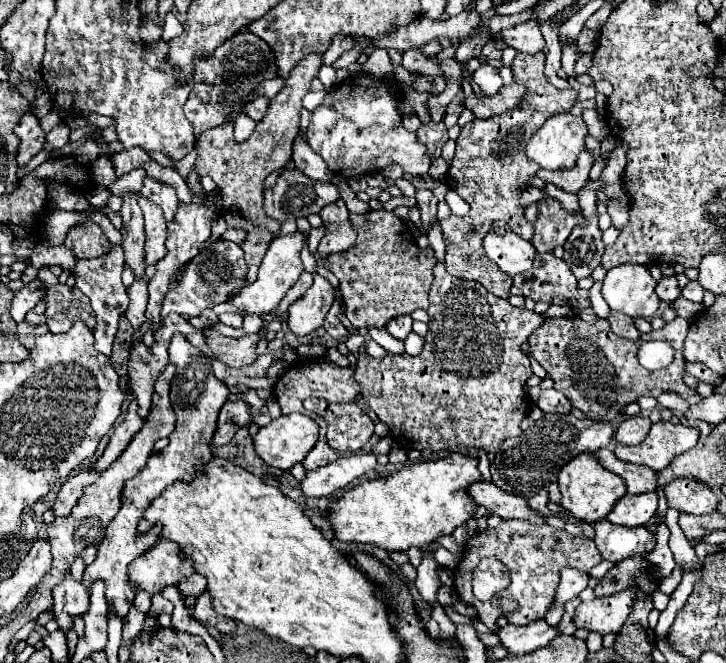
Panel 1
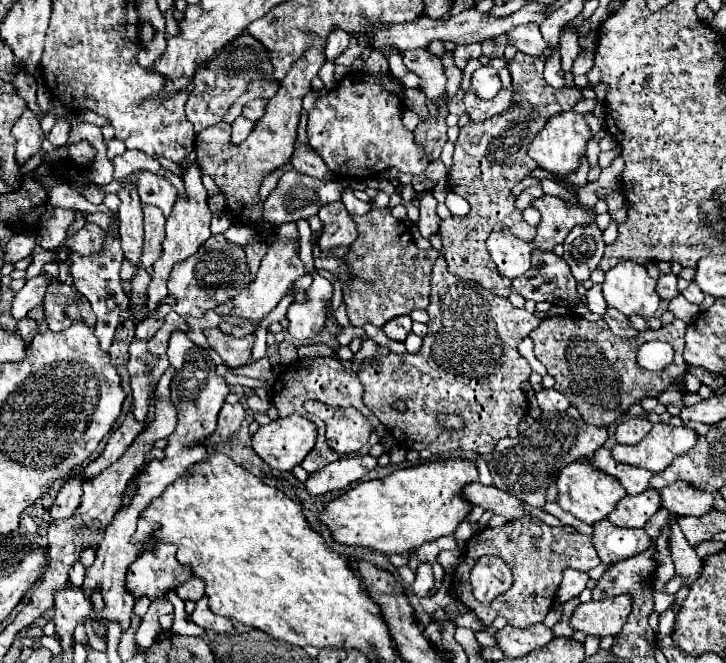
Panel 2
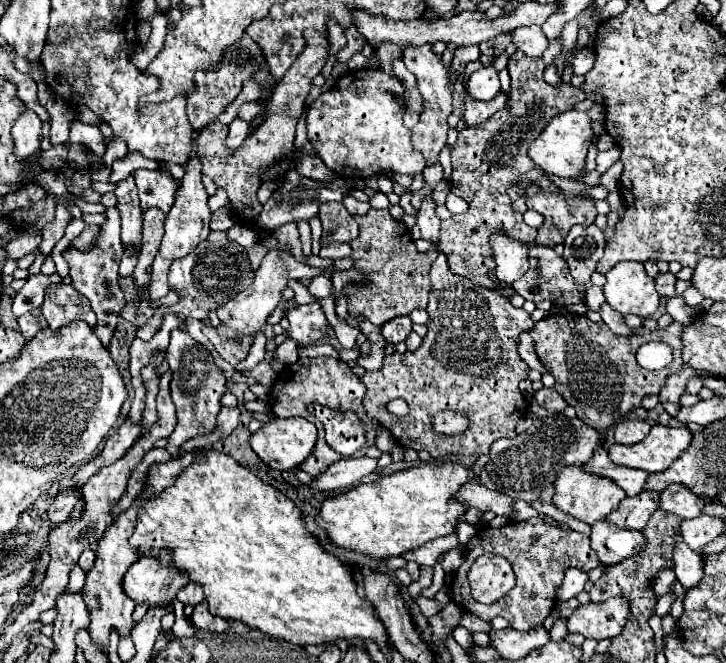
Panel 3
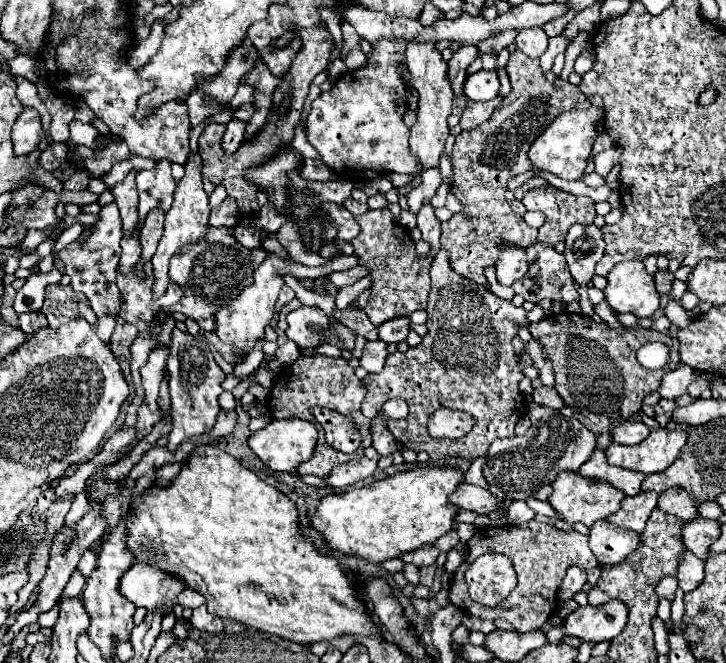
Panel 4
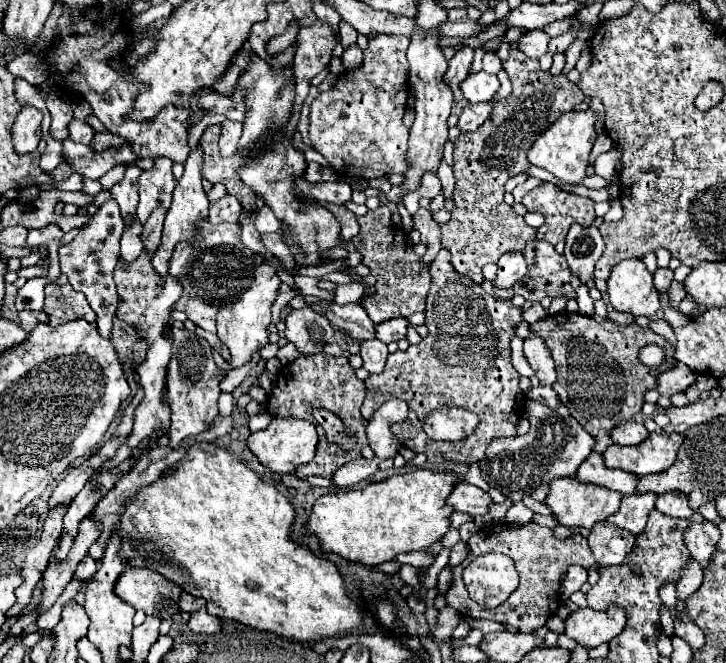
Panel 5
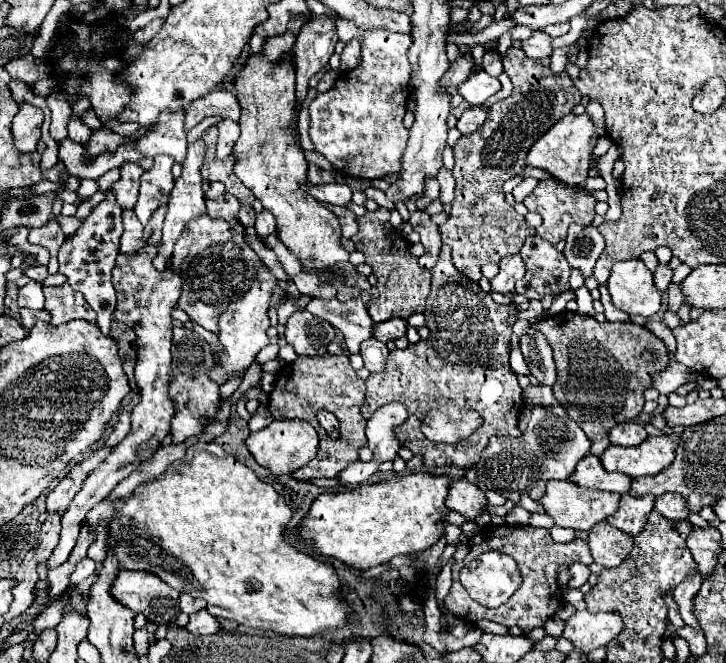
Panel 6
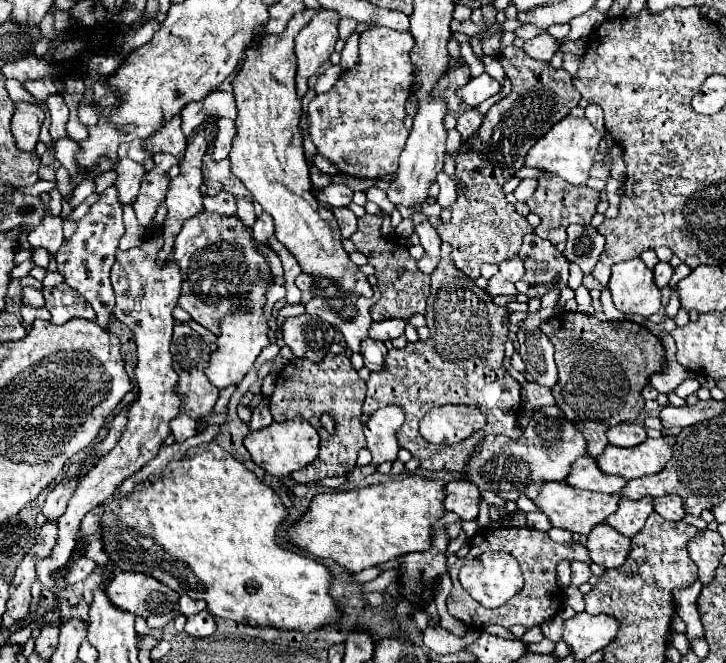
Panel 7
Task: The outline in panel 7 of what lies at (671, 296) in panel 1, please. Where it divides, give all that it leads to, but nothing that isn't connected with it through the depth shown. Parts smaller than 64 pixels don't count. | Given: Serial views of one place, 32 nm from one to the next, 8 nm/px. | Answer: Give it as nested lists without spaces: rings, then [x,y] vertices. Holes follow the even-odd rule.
[[[658,262],[658,266],[654,268],[654,280],[656,280],[656,286],[658,286],[660,290],[666,288],[668,282],[670,282],[670,278],[672,278],[672,274],[674,274],[674,270],[672,270],[670,264]]]

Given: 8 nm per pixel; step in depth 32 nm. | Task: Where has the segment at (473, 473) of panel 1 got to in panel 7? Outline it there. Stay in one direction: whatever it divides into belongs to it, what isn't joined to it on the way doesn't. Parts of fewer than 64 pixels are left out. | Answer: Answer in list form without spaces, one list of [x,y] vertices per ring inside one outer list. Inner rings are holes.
[[[396,476],[388,482],[344,490],[344,492],[328,492],[318,494],[312,502],[308,512],[288,530],[290,542],[306,548],[314,558],[330,558],[338,564],[342,564],[350,572],[360,572],[370,566],[384,564],[396,556],[404,556],[410,552],[422,552],[428,550],[432,544],[432,524],[440,520],[444,510],[444,480],[428,480],[422,476]]]

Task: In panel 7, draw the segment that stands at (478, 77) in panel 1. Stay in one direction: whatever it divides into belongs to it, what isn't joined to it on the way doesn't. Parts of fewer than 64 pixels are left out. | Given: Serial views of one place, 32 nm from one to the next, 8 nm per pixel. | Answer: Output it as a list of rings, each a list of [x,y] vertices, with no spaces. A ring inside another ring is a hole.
[[[482,72],[480,76],[474,76],[468,80],[466,86],[462,86],[458,90],[458,96],[470,106],[476,108],[478,104],[482,104],[486,98],[494,96],[500,90],[500,82],[492,76],[488,76],[486,72]]]

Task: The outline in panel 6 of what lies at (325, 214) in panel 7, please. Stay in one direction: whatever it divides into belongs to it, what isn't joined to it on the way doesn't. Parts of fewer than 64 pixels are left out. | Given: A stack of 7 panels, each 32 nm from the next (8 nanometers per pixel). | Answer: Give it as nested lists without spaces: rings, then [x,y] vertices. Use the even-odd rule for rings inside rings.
[[[304,16],[290,20],[284,34],[266,40],[264,56],[250,54],[248,62],[236,76],[234,86],[242,104],[242,132],[234,146],[234,172],[262,202],[262,206],[276,216],[280,240],[302,262],[304,268],[330,268],[334,274],[342,274],[346,278],[344,284],[358,286],[362,292],[370,294],[366,276],[356,272],[356,268],[348,262],[348,250],[340,244],[340,222],[328,208],[324,208],[304,190],[308,162],[304,160],[304,150],[300,148],[296,130],[294,64],[292,60],[280,62],[280,56],[292,52],[302,24]]]

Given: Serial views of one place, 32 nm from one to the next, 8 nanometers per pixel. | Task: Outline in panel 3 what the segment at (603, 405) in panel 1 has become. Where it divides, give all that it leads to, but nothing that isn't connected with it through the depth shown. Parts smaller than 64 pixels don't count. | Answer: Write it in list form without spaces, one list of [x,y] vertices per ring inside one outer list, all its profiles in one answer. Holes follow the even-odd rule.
[[[564,312],[540,320],[530,330],[530,336],[534,338],[536,356],[556,378],[556,392],[576,408],[576,414],[584,424],[606,432],[612,424],[626,418],[632,408],[640,406],[644,396],[658,394],[668,376],[682,370],[682,330],[684,326],[680,322],[672,322],[664,330],[634,330],[632,336],[616,336],[602,320],[592,322],[586,316]],[[652,340],[666,342],[674,350],[674,360],[662,372],[644,370],[636,362],[636,350]]]

